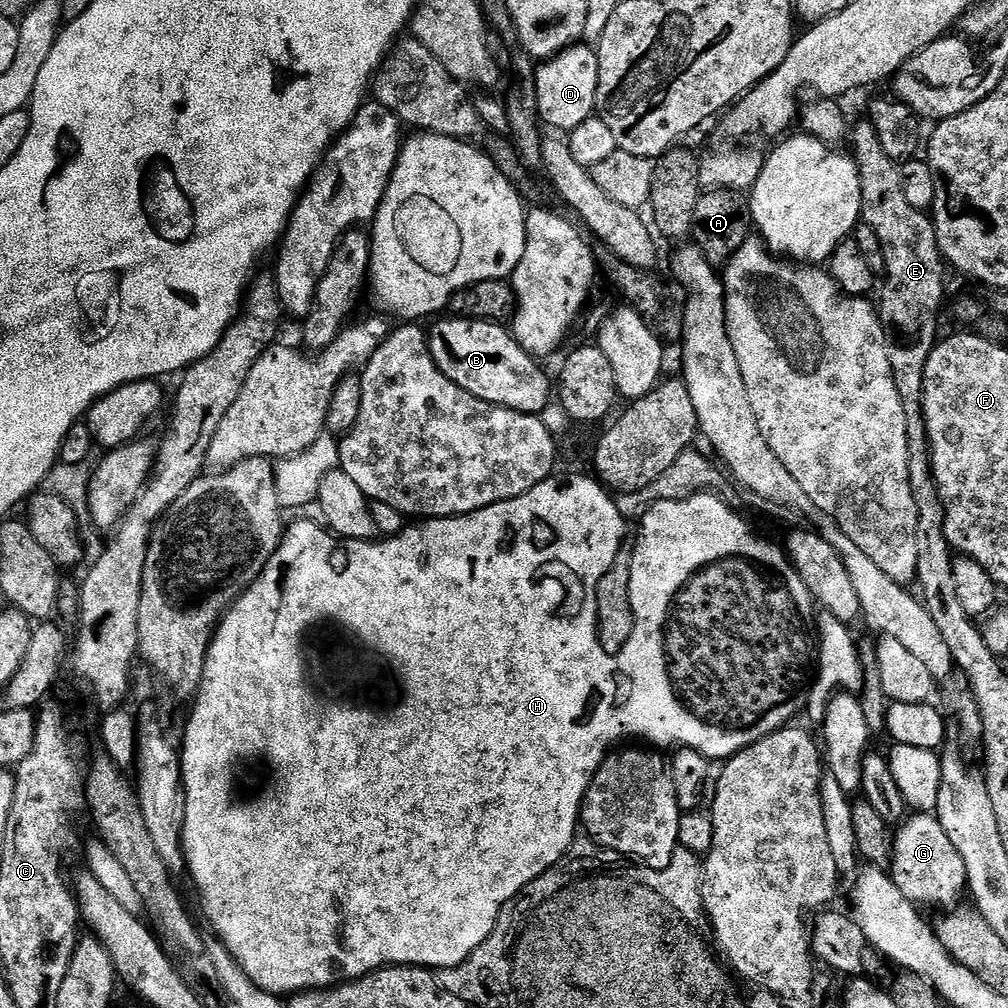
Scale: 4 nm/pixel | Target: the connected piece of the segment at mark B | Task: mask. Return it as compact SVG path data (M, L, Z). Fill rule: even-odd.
M463 318L437 319L431 329L427 329L428 346L438 370L450 378L462 390L474 394L474 398L482 398L495 404L498 408L509 408L515 412L530 412L539 414L548 407L554 396L554 384L548 381L548 376L539 368L537 357L524 352L520 343L512 336L511 331L503 323L490 320L465 320Z

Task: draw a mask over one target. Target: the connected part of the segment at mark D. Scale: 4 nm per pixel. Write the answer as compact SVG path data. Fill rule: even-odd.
M583 42L557 53L552 59L546 59L535 69L534 79L536 82L536 97L538 98L538 110L541 121L552 128L557 128L557 133L569 134L576 127L582 125L596 112L596 95L598 94L598 58L597 49L588 47Z

